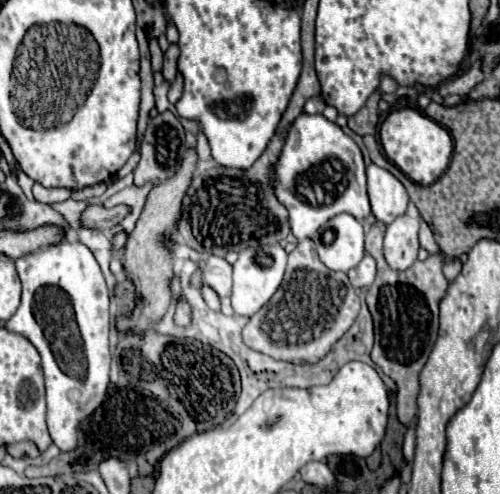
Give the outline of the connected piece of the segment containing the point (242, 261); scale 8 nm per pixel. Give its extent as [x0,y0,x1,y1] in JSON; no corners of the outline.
[232,244,286,318]

